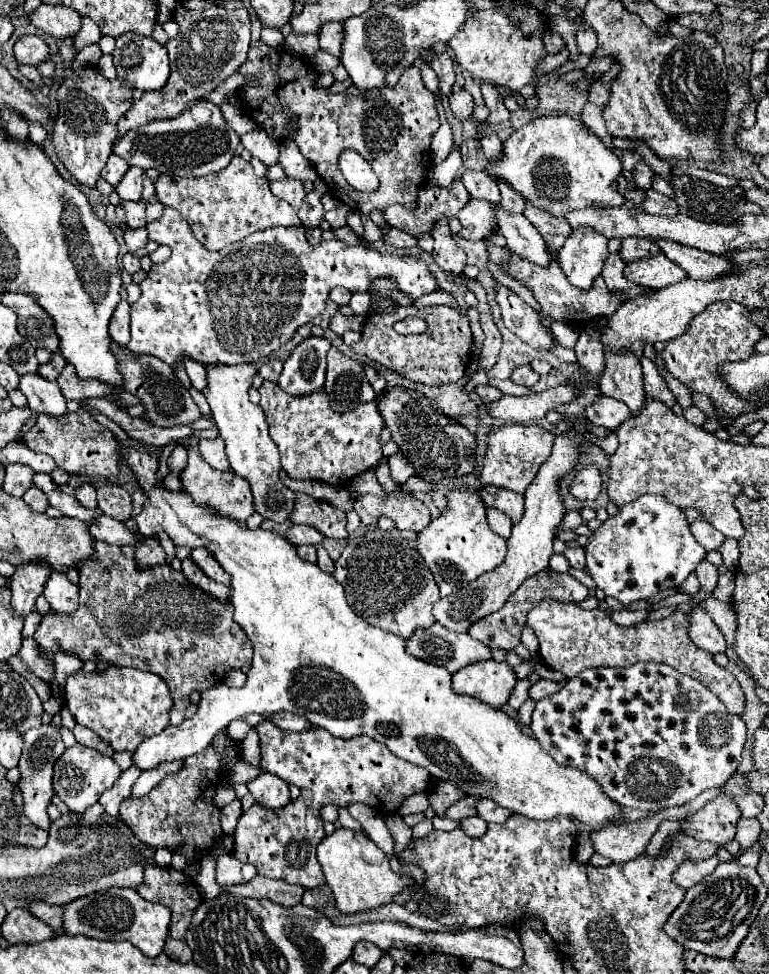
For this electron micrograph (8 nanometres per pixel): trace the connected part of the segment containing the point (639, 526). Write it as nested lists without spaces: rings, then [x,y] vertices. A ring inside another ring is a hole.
[[[645,494],[639,496],[635,502],[627,504],[625,508],[621,508],[617,516],[605,520],[601,528],[591,534],[589,544],[585,546],[585,556],[587,556],[585,570],[595,580],[597,588],[601,588],[605,596],[617,598],[621,604],[633,604],[633,602],[647,600],[661,590],[681,586],[681,582],[703,560],[705,550],[697,544],[697,540],[689,532],[689,524],[681,508],[669,504],[663,496],[657,498],[653,494]]]

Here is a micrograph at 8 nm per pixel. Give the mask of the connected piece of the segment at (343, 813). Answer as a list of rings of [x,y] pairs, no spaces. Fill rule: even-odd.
[[[345,808],[339,810],[339,824],[341,824],[343,828],[351,828],[353,832],[363,832],[363,834],[367,836],[365,828],[363,828],[363,826],[361,826],[361,824],[359,824],[359,822],[357,822],[357,820],[355,820],[355,818],[345,810]]]

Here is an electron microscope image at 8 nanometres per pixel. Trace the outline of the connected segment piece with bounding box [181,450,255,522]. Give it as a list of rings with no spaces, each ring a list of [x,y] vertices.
[[[187,452],[189,454],[189,464],[187,468],[183,470],[181,474],[181,484],[183,484],[183,490],[187,490],[195,500],[197,504],[205,504],[205,506],[213,506],[217,508],[221,514],[227,514],[231,516],[233,520],[239,520],[239,522],[245,522],[253,512],[253,498],[251,498],[251,488],[249,488],[249,482],[245,482],[245,478],[233,474],[233,472],[219,472],[219,470],[213,470],[207,462],[201,460],[199,452]]]

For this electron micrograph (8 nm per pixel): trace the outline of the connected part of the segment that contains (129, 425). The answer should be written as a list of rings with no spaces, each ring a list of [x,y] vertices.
[[[107,398],[89,400],[89,406],[97,408],[99,412],[103,412],[115,424],[119,424],[121,428],[125,428],[129,432],[129,436],[133,436],[135,440],[139,440],[139,442],[143,442],[147,446],[159,446],[159,448],[163,448],[165,444],[179,442],[181,438],[185,438],[185,436],[189,436],[189,434],[195,432],[191,426],[175,426],[175,428],[153,426],[151,422],[147,422],[143,418],[129,416],[125,410],[121,410],[117,406],[109,406]]]

